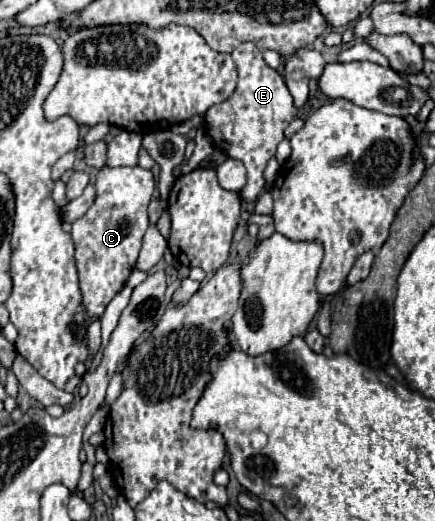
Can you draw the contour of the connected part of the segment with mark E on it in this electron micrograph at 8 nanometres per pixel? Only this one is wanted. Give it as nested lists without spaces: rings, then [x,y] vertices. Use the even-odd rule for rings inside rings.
[[[245,42],[233,50],[233,60],[239,72],[239,82],[233,96],[221,104],[211,106],[205,112],[205,130],[213,140],[213,146],[235,160],[241,160],[247,170],[247,184],[239,192],[239,200],[255,202],[265,186],[263,170],[269,158],[275,156],[277,144],[285,138],[283,130],[297,116],[297,108],[293,106],[293,98],[279,76],[277,70],[269,68],[263,60],[261,50],[253,46],[253,42]]]

